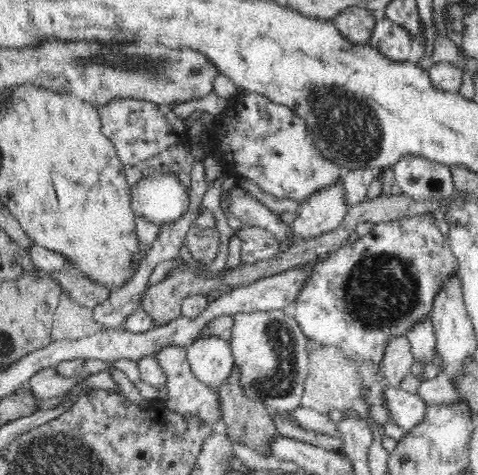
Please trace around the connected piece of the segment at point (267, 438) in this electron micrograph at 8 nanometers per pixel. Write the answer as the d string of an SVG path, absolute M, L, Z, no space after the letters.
M237 366L232 368L228 378L218 388L219 402L223 414L222 430L226 432L230 441L248 446L261 455L271 455L273 441L279 436L271 411L259 401L246 397L242 385L239 383L240 371Z

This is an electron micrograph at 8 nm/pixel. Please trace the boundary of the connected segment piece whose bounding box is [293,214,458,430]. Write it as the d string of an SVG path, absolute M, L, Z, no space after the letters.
M432 214L410 215L376 223L370 233L354 243L328 251L326 260L318 255L314 259L314 266L308 272L304 288L293 301L296 310L294 320L310 343L317 346L335 346L343 351L346 358L360 362L358 374L362 379L361 396L364 396L364 401L368 401L370 405L370 419L381 430L385 424L392 422L385 402L385 391L389 384L380 370L384 348L388 346L390 338L406 336L414 324L429 318L436 294L440 292L442 284L454 274L458 274L458 258L452 253L448 238L438 229L436 219Z

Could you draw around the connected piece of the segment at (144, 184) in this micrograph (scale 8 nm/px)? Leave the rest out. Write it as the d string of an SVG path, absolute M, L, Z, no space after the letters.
M171 174L142 177L131 186L130 208L134 216L144 216L162 227L181 219L190 204L188 187Z

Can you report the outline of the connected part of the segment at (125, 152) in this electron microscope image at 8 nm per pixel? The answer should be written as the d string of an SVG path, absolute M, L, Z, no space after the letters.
M126 97L111 100L97 111L104 136L114 143L119 159L126 167L138 165L174 146L189 143L186 124L167 104Z

